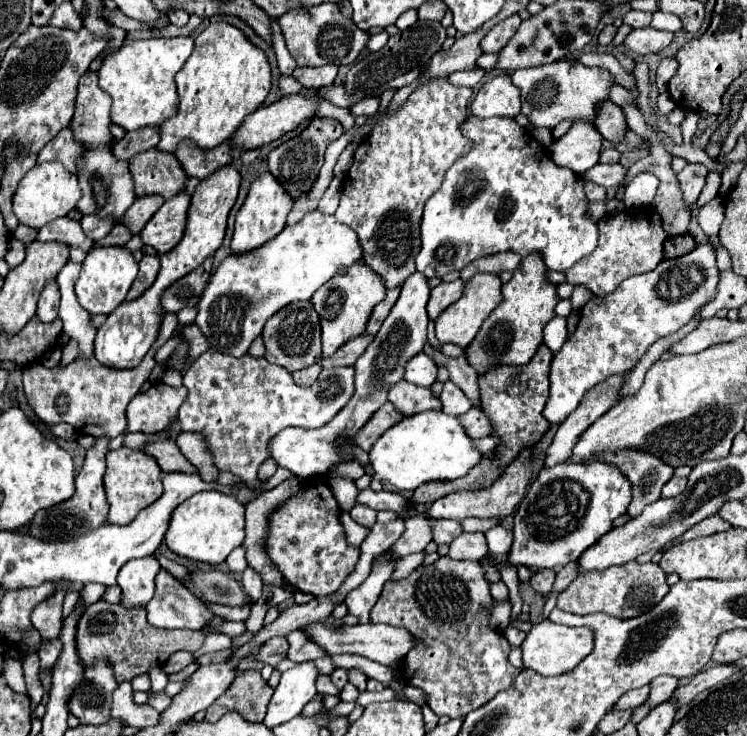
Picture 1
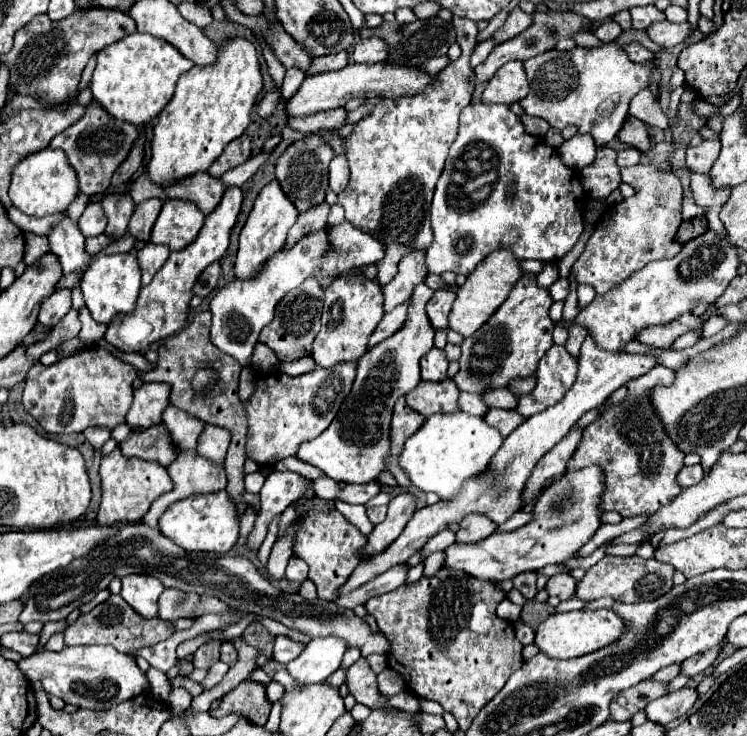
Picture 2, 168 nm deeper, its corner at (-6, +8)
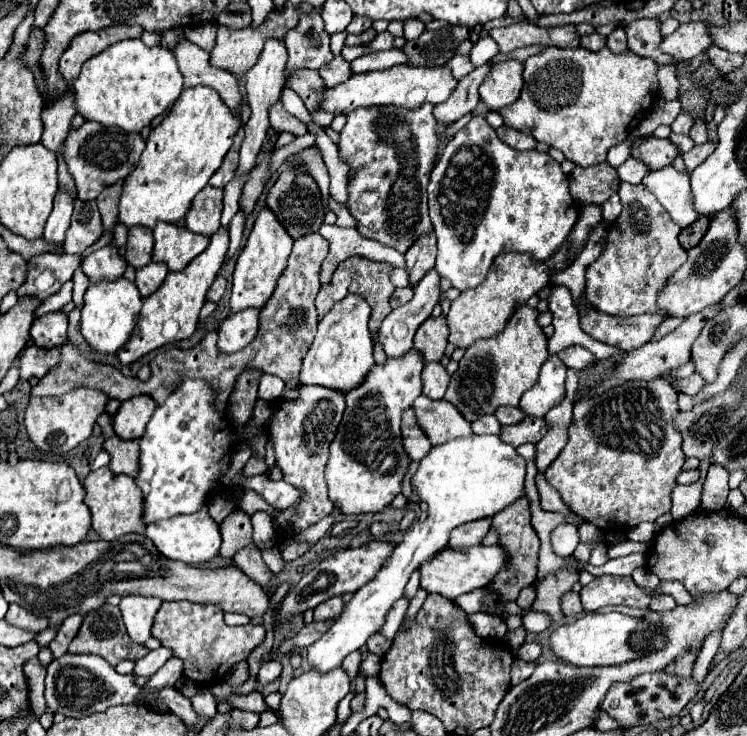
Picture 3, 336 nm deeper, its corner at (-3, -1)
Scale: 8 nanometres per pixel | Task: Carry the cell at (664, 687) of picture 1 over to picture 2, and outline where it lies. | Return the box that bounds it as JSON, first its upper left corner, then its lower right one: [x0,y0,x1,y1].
[681,639,727,677]

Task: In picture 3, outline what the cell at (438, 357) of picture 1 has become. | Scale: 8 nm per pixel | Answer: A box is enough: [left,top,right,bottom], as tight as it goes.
[494,408,524,424]

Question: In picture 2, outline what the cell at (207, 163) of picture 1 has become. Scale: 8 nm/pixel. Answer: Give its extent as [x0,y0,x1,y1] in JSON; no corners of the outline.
[207,135,251,177]

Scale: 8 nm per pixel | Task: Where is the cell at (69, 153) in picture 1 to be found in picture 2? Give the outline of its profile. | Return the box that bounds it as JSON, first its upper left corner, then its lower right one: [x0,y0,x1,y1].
[49,105,137,195]

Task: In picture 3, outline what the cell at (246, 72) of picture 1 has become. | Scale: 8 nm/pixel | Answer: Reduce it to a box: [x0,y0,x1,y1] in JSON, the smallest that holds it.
[118,86,240,228]

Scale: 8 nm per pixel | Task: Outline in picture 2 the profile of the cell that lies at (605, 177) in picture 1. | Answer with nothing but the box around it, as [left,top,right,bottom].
[573,165,683,295]

